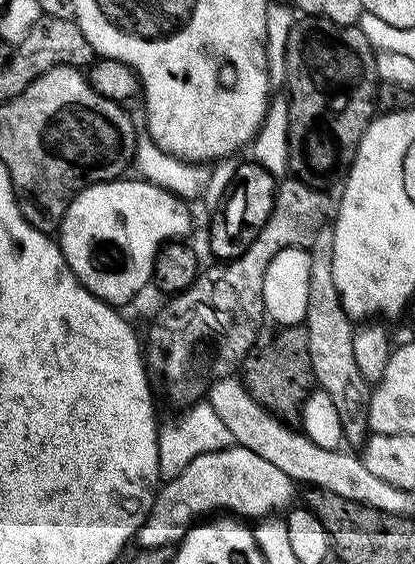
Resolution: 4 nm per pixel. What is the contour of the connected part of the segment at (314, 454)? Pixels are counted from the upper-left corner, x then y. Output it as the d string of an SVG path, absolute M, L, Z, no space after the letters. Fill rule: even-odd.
M229 376L218 379L207 392L207 401L218 414L219 419L230 430L234 442L243 448L250 449L259 457L266 458L271 465L278 466L293 482L312 487L325 488L348 500L359 501L371 508L383 512L398 512L397 487L380 480L375 473L368 472L360 456L343 449L329 450L315 445L304 435L304 432L291 430L277 416L270 414L251 397L244 382L237 377Z

